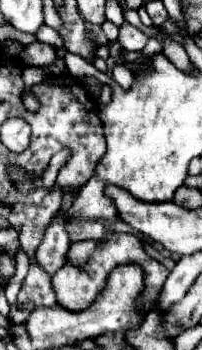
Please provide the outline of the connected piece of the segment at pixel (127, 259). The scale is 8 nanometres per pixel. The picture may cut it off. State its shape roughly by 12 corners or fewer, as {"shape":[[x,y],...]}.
{"shape":[[131,234],[107,236],[83,270],[53,274],[65,310],[85,310],[115,266],[139,264],[143,308],[157,302],[169,270]]}

